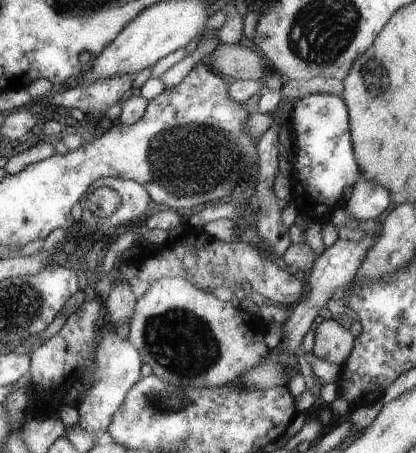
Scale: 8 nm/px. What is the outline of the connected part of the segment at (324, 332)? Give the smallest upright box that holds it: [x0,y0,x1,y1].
[311,315,356,367]

